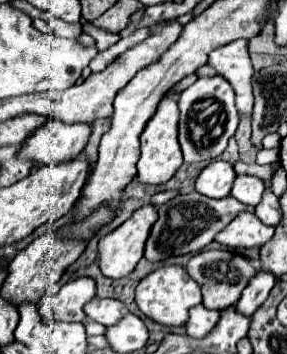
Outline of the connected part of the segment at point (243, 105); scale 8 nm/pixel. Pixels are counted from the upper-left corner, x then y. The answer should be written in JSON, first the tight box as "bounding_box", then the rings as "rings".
{"bounding_box":[208,40,254,120],"rings":[[[236,40],[222,48],[212,50],[212,54],[208,56],[208,64],[232,84],[236,92],[236,110],[240,116],[250,120],[254,106],[254,94],[252,94],[254,68],[248,56],[248,42]]]}

